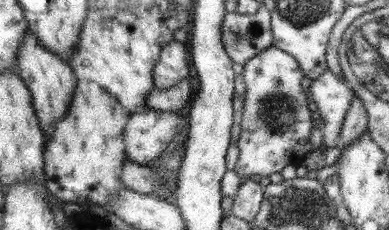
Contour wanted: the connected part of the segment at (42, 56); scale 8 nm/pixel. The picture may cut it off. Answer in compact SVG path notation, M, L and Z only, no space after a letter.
M29 30L25 34L23 45L18 52L19 64L18 72L20 79L26 85L26 89L32 95L32 107L34 113L38 117L38 123L43 134L47 134L53 126L52 123L58 123L66 117L68 113L68 105L70 105L70 98L72 98L72 91L76 89L76 78L71 65L44 48Z

